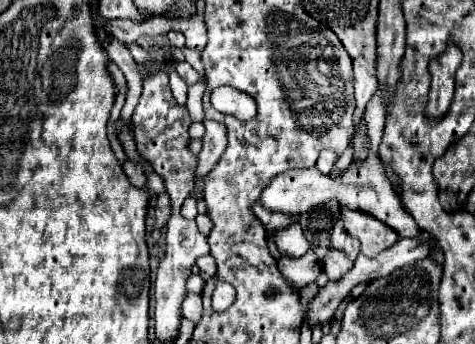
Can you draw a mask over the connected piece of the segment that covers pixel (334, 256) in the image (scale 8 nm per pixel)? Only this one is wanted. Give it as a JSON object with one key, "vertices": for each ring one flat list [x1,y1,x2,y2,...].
{"vertices":[[330,248,326,258,322,260,322,268,324,268,324,272,328,274,330,280,342,278,348,270,352,270,352,266,354,266,354,262,346,256,346,252,336,250,336,248]]}

